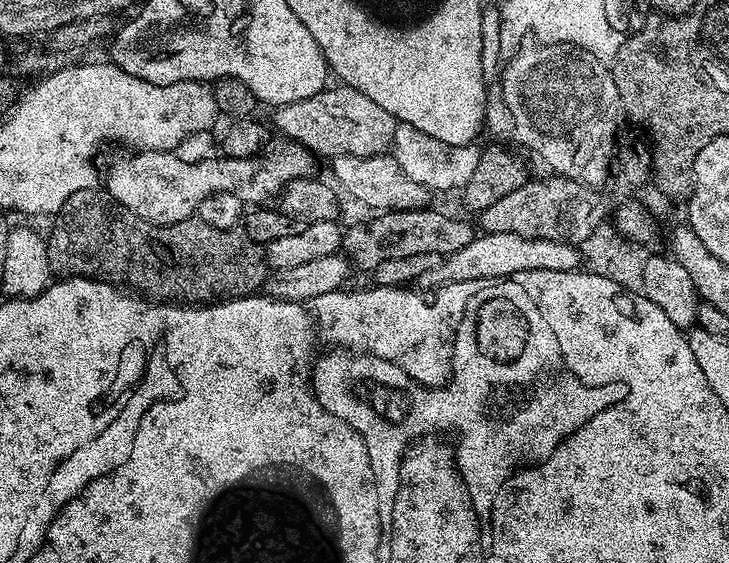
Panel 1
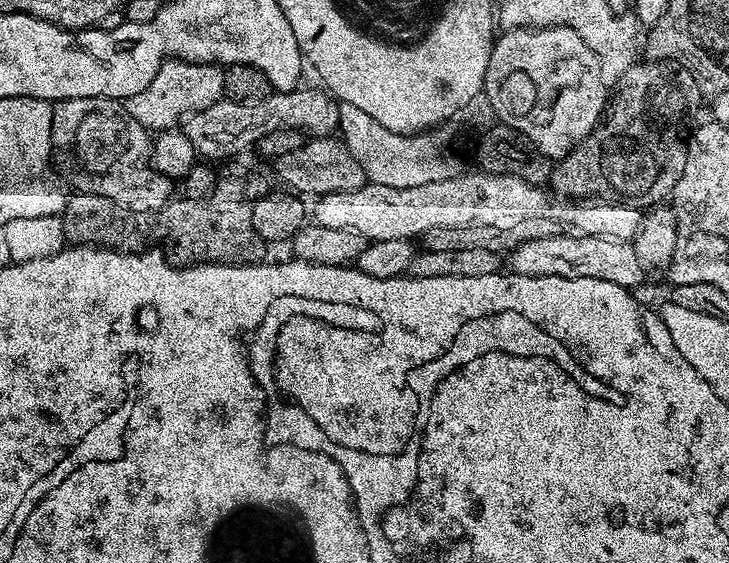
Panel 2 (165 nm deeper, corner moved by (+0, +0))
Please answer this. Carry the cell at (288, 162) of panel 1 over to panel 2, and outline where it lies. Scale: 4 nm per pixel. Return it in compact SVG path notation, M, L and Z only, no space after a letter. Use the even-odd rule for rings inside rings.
M119 100L59 101L52 110L52 162L76 192L105 196L130 210L153 212L174 196L173 180L152 165L149 129L143 128Z

